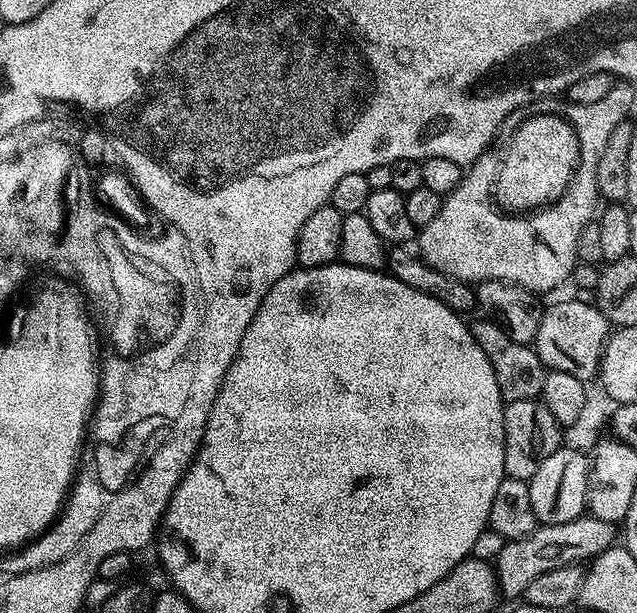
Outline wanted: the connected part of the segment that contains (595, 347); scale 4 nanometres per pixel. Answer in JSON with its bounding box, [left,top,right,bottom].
[532,299,611,383]

